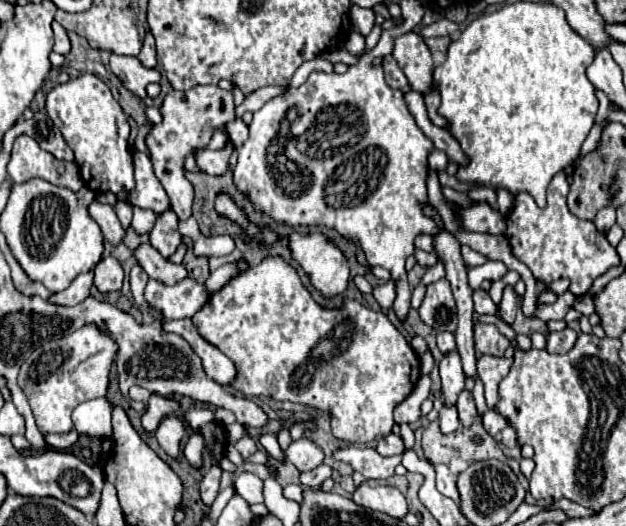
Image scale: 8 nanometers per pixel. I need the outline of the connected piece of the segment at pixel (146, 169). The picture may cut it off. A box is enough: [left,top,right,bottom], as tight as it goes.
[129,152,169,214]

